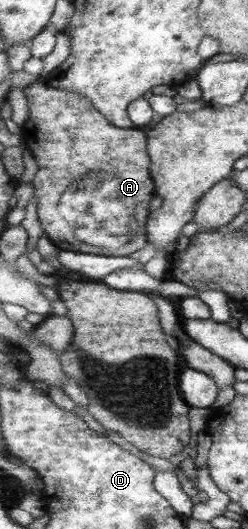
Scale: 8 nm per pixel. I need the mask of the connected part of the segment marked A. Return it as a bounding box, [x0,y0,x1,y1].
[22,80,157,256]

